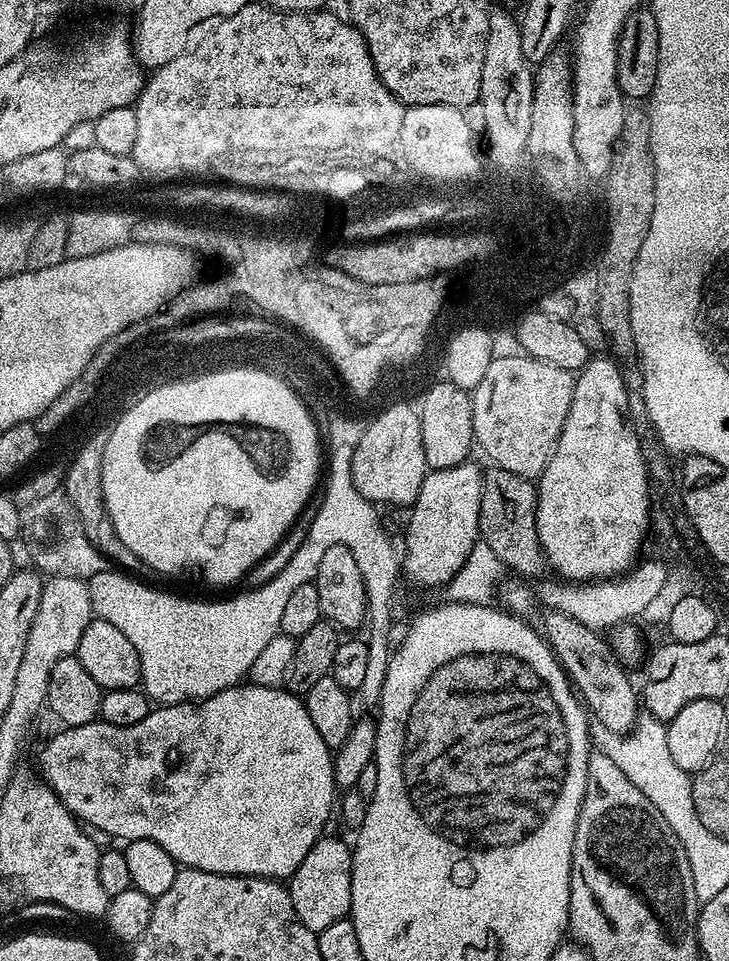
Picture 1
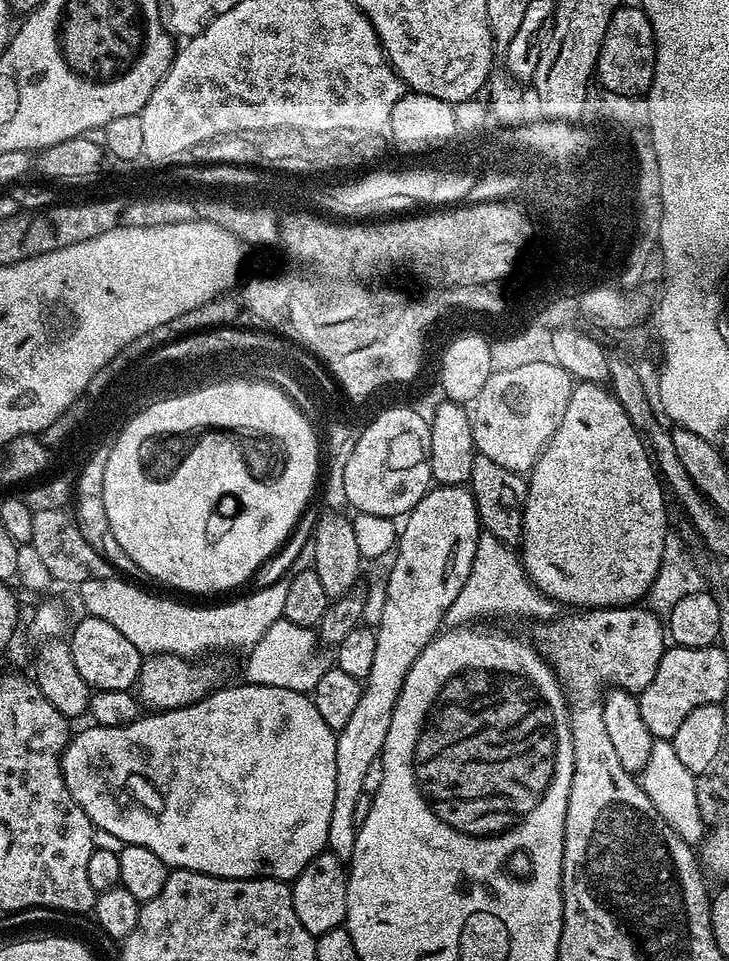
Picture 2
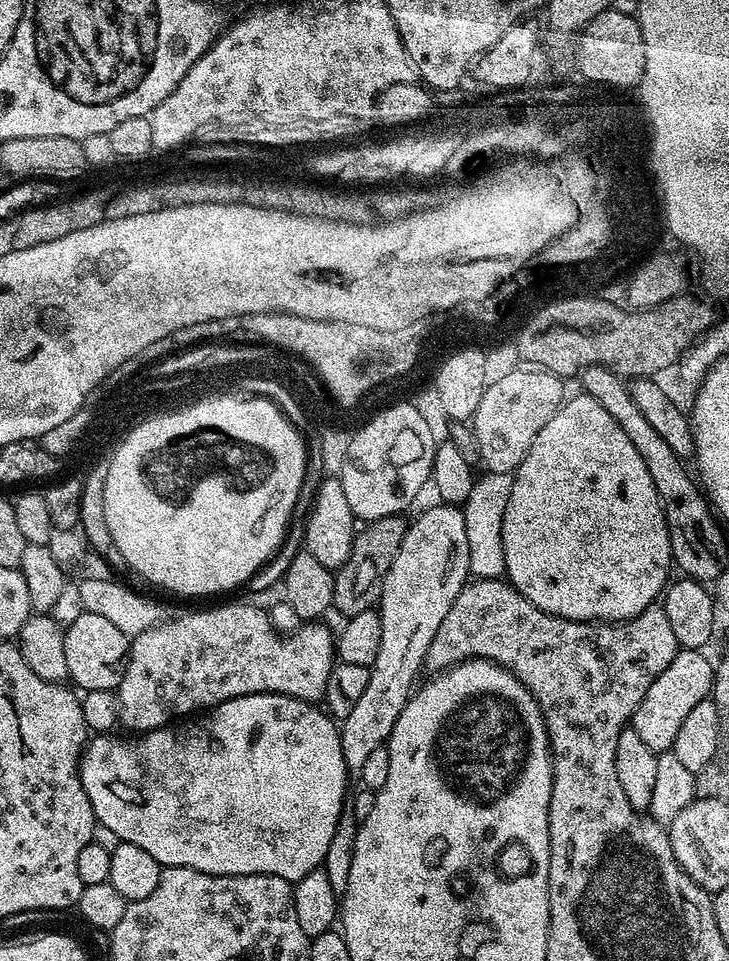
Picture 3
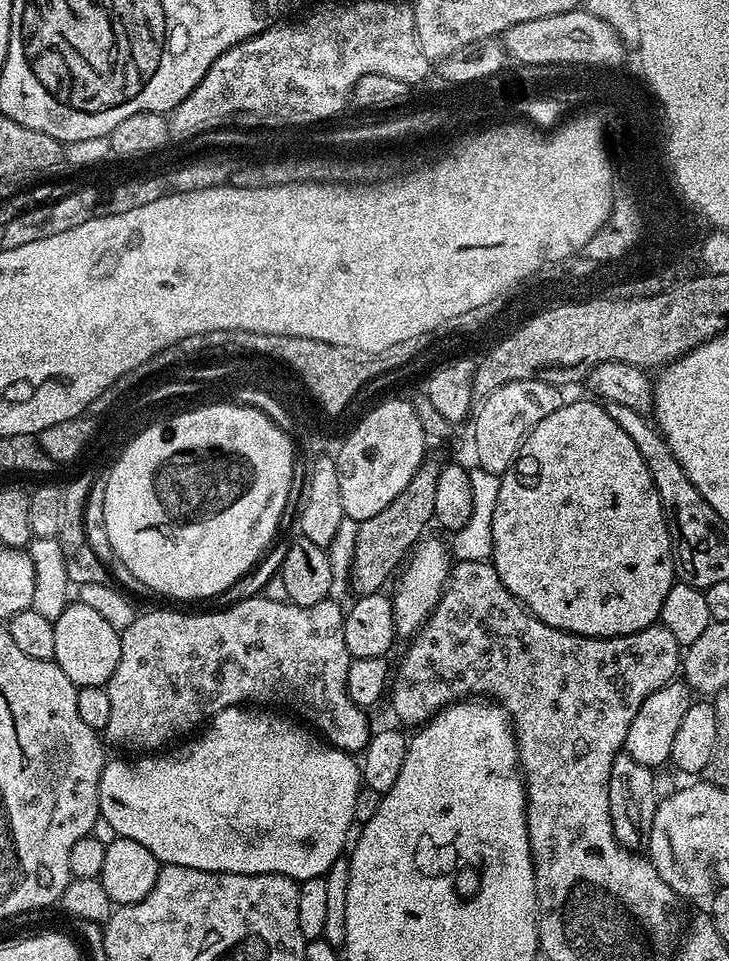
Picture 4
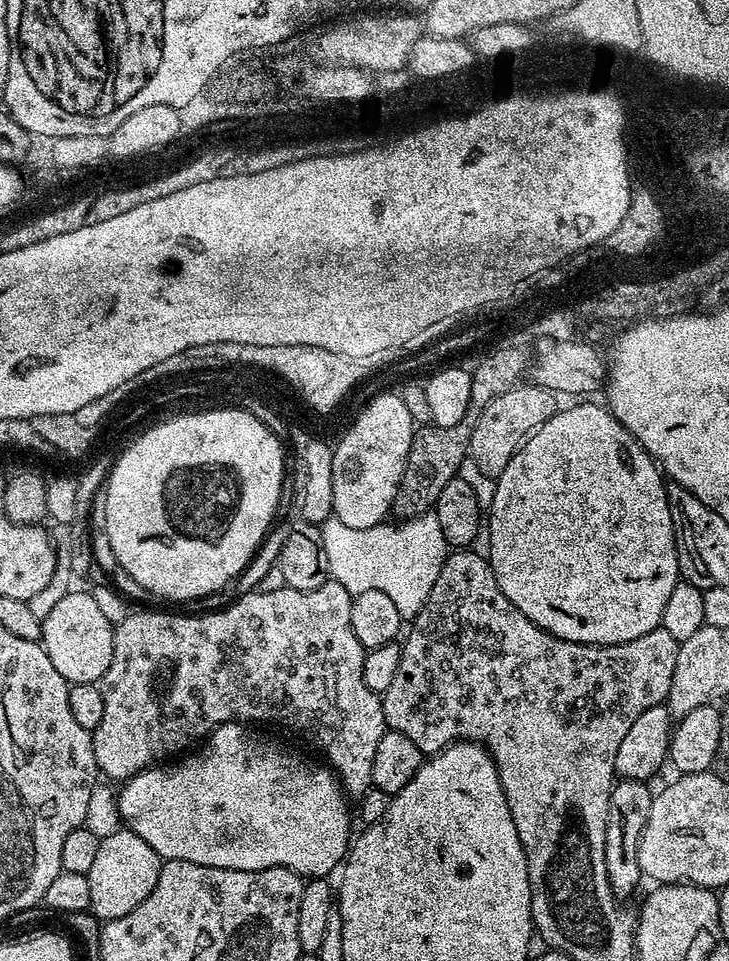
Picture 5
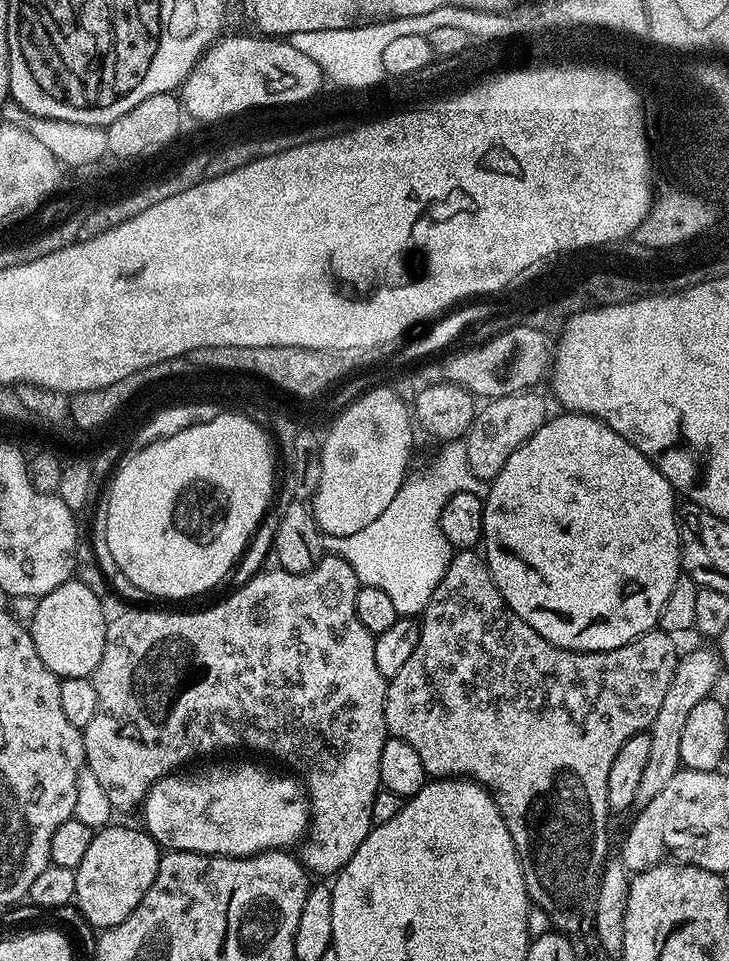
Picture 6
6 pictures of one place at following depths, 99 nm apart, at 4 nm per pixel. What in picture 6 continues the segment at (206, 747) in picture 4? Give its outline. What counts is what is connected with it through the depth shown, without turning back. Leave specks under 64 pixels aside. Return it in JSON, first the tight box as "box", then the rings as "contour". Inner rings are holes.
{"box":[142,764,310,856],"contour":[[[240,764],[237,768],[212,768],[197,776],[169,774],[157,780],[144,798],[142,813],[149,836],[161,849],[173,852],[197,852],[207,856],[257,856],[260,852],[288,850],[303,841],[310,819],[308,793],[303,783],[291,775],[279,776],[256,764]]]}

